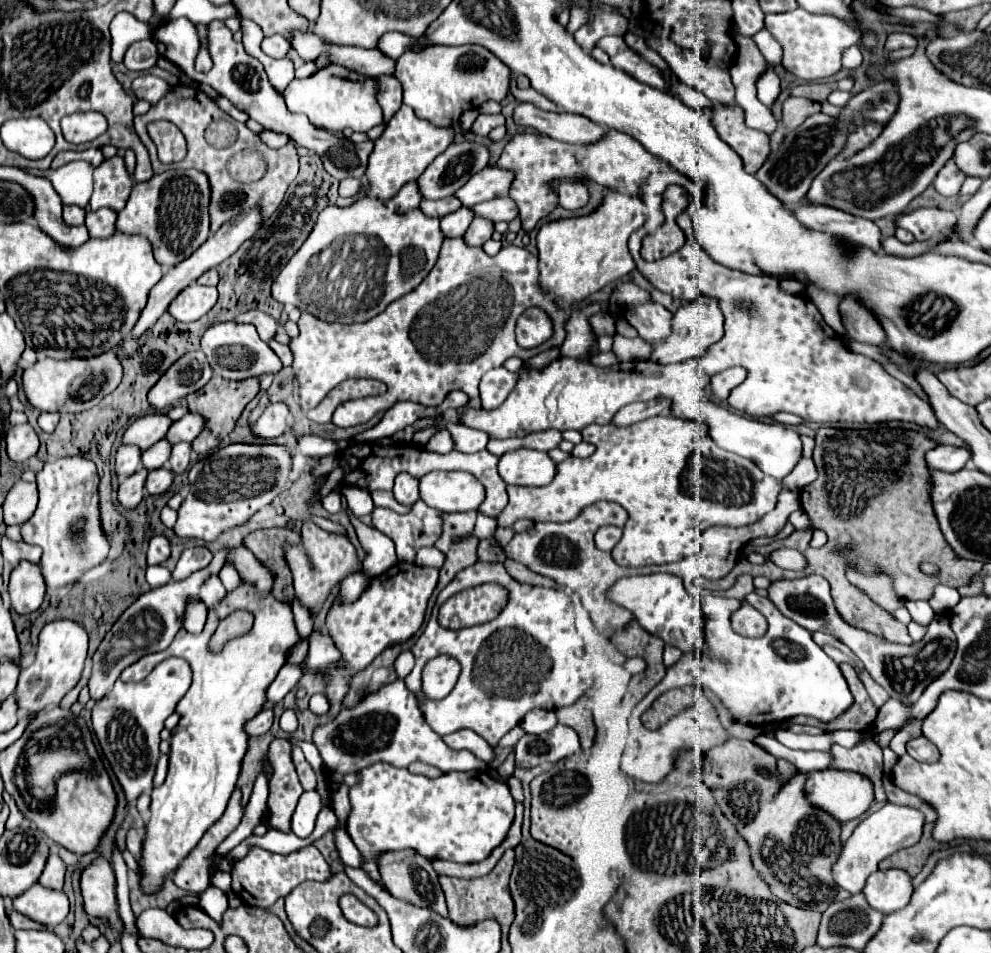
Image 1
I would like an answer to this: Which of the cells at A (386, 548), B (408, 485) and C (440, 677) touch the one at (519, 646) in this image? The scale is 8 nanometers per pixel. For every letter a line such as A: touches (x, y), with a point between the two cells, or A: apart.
A: apart
B: apart
C: touches (454, 684)

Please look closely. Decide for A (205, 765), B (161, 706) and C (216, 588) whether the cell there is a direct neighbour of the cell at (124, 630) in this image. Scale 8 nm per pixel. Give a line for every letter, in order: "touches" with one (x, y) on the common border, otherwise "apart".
A: touches (149, 653)
B: touches (109, 691)
C: touches (204, 581)

